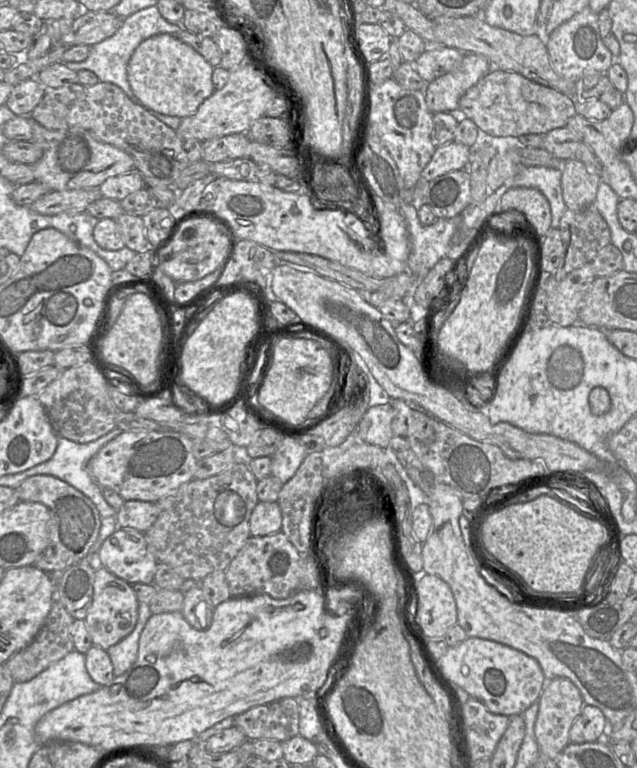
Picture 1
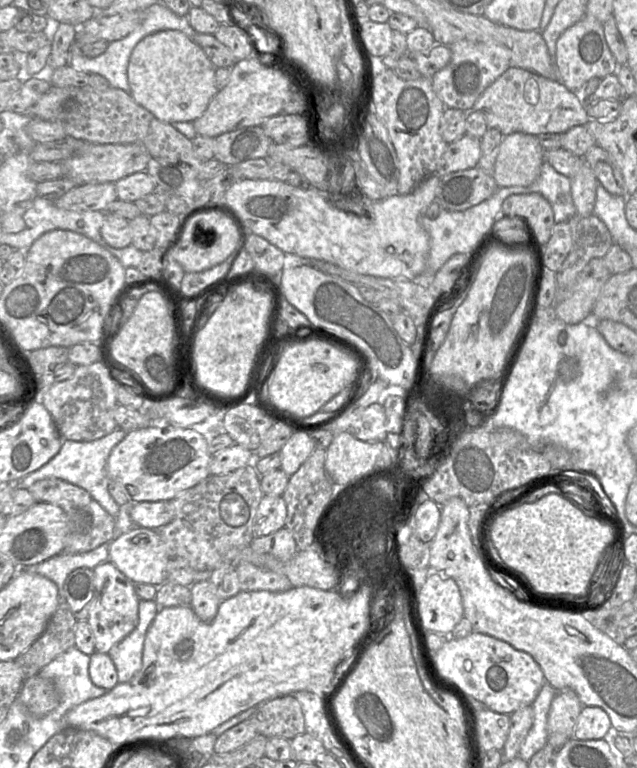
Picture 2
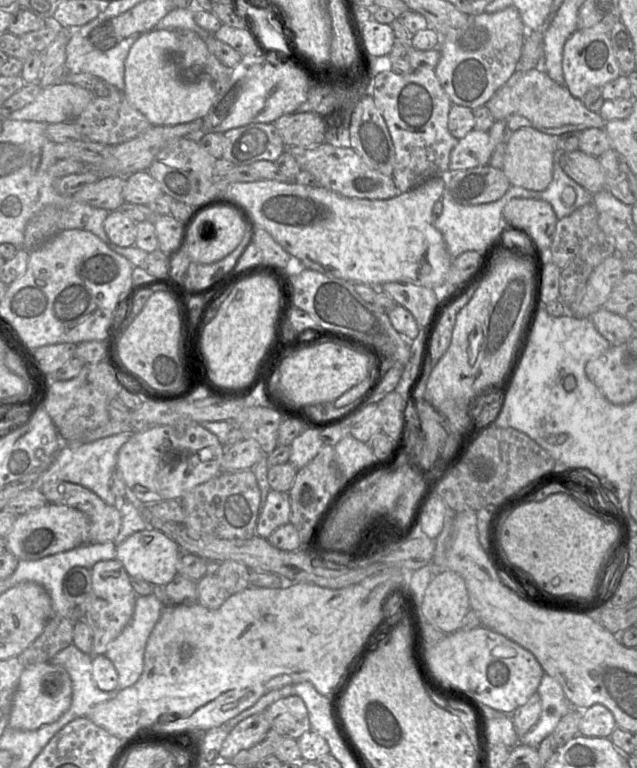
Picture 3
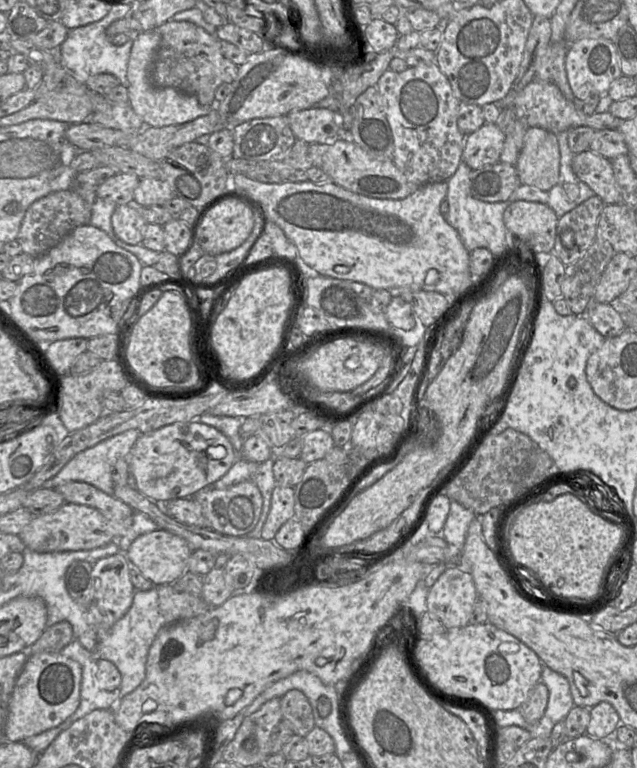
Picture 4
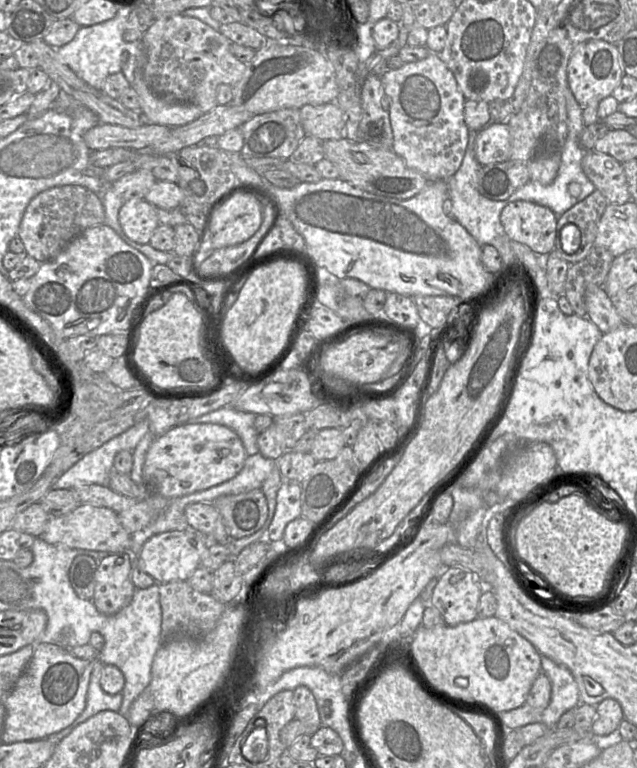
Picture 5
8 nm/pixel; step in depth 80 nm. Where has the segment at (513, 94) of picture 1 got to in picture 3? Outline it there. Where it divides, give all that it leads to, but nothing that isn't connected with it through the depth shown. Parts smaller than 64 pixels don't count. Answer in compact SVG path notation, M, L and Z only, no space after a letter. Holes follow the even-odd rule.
M543 69L516 70L485 106L495 121L504 121L511 132L530 127L559 136L568 132L581 132L587 128L604 128L606 124L599 113L589 111L581 99L572 96L566 86L554 82Z

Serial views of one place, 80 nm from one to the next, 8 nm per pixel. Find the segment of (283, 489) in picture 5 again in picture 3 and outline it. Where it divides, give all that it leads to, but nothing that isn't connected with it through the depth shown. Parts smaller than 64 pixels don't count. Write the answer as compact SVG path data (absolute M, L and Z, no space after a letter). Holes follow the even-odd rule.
M270 490L256 524L256 535L267 539L277 528L290 523L291 506L287 492Z

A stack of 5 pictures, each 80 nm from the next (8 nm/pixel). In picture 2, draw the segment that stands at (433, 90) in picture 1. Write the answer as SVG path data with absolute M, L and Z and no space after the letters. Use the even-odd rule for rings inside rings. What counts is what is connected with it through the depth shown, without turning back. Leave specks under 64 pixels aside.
M460 40L446 46L450 48L451 59L431 78L433 90L446 108L469 112L484 90L510 68L510 52L498 45L467 40Z

